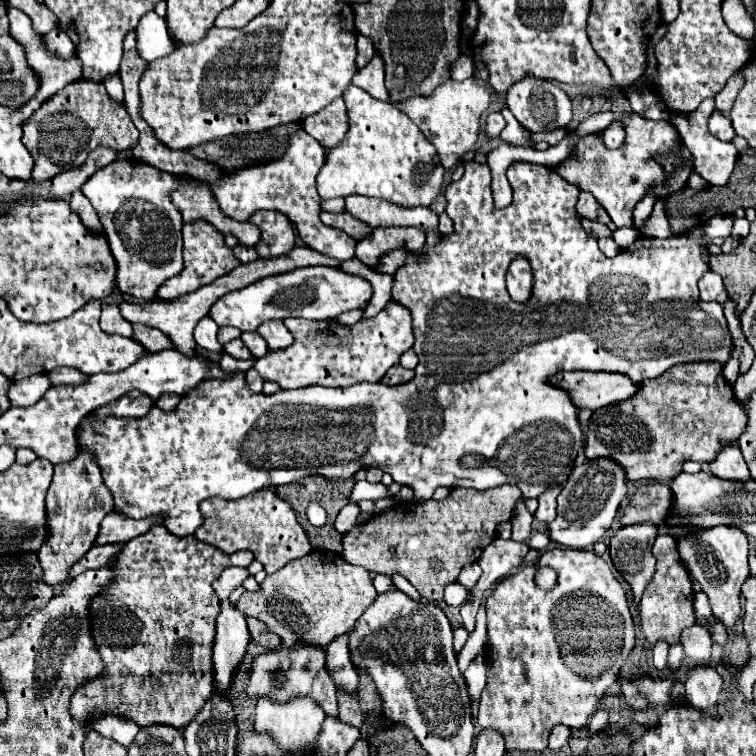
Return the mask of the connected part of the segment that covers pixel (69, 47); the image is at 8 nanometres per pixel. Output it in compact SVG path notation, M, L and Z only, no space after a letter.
M59 29L49 31L43 37L43 43L45 43L47 51L53 53L57 59L71 59L73 53L75 53L75 47L73 47L71 39L63 31L59 31Z

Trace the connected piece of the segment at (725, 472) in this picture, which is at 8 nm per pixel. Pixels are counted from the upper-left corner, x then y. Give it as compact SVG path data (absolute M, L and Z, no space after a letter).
M735 443L725 445L721 449L721 453L717 455L717 459L709 463L709 469L715 477L727 479L727 481L745 483L745 479L751 479L747 463L745 463L745 459L743 459L743 455Z

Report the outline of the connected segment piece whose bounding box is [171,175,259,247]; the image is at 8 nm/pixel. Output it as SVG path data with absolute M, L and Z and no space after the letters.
M177 175L177 183L179 187L171 191L171 201L181 211L185 223L195 223L203 219L213 227L217 227L221 235L235 235L239 245L253 247L257 243L259 229L249 221L241 223L229 219L217 205L209 183L193 179L189 175Z

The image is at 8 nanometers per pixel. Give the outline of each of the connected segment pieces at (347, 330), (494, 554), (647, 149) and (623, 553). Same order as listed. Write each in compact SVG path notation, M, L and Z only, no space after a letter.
M389 301L375 317L363 319L353 325L341 325L335 319L307 321L285 319L285 327L293 335L293 345L281 351L271 351L255 359L253 369L263 381L273 381L281 389L299 389L309 385L323 387L349 387L355 383L377 383L389 367L399 363L399 357L413 347L411 315L407 307Z
M497 537L481 555L479 559L479 567L483 569L481 579L477 581L477 585L471 589L471 599L461 605L461 619L463 619L463 627L467 631L473 631L475 627L475 615L477 609L483 601L483 593L499 579L509 575L515 567L519 567L525 559L529 551L527 543L517 543L517 541L507 541Z
M627 115L623 119L625 123L625 145L617 151L607 151L603 147L601 135L587 135L583 137L575 151L577 151L577 159L567 157L563 163L559 163L555 167L555 171L569 183L577 185L581 191L589 191L593 193L593 197L605 207L605 211L609 213L613 225L619 227L631 227L633 225L633 207L637 203L639 197L645 195L645 191L649 187L655 187L657 197L661 195L671 195L673 191L679 191L685 187L687 177L691 173L691 169L679 169L677 175L667 177L661 169L661 165L655 161L655 155L661 153L673 153L677 151L677 131L669 121L651 121L645 117L637 117Z
M625 525L611 537L611 559L623 579L629 583L633 601L637 603L643 589L655 573L655 557L651 555L651 545L657 537L657 525Z

